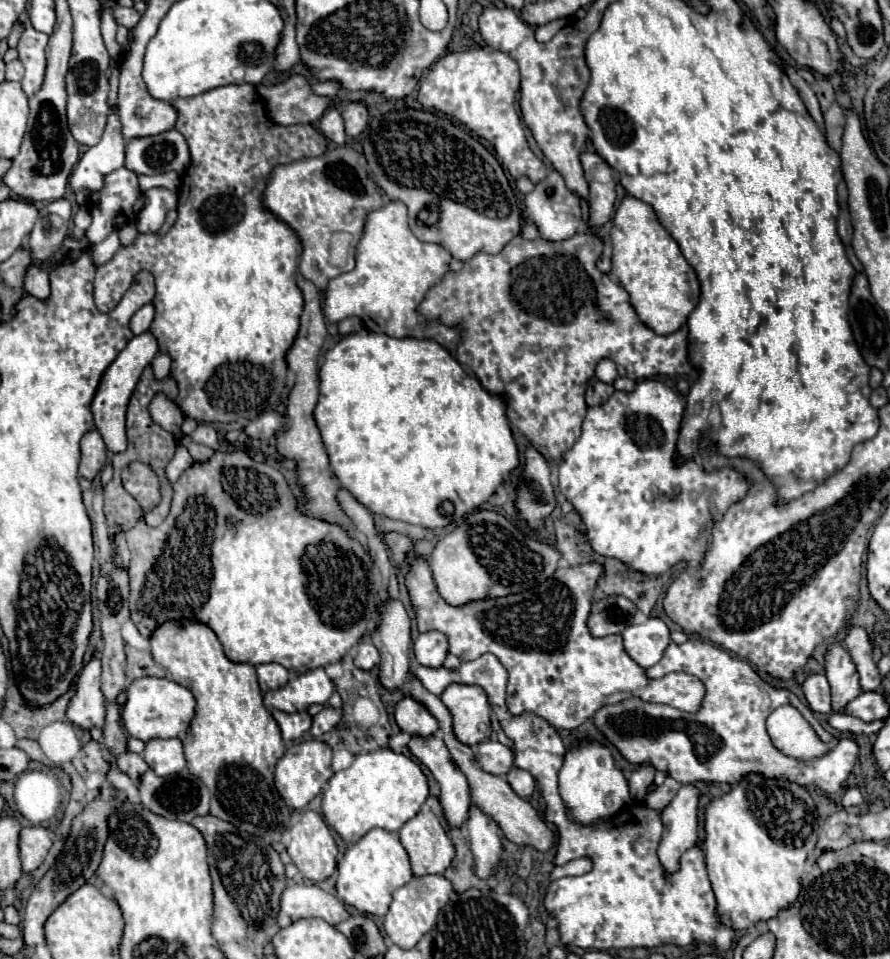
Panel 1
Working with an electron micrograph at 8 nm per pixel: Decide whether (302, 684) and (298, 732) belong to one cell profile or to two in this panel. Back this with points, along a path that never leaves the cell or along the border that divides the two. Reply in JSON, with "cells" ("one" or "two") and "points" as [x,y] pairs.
{"cells":"two","points":[[270,710],[278,709],[282,710],[282,712],[287,713],[308,711]]}

